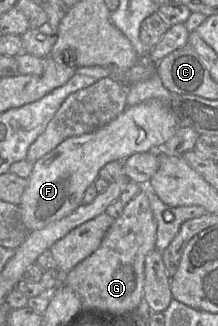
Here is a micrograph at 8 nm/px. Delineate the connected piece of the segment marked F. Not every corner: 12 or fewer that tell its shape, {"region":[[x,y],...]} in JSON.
{"region":[[169,104],[127,106],[33,164],[18,205],[31,232],[71,214],[102,167],[161,150]]}

